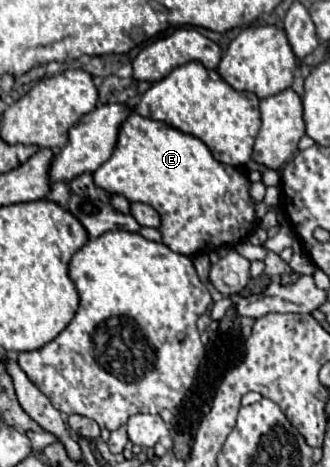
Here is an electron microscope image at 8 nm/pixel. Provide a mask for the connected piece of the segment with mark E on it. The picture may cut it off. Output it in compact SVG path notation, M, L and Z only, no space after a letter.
M133 112L119 134L117 146L111 154L111 158L99 166L93 172L95 184L111 194L121 194L129 202L143 202L151 204L161 214L161 236L163 242L179 252L179 254L209 254L215 250L215 234L217 234L217 248L235 246L243 236L251 234L257 228L257 216L255 216L255 200L249 196L251 180L245 174L245 168L233 168L217 162L211 154L211 150L195 136L185 134L177 128L171 128L165 122L143 118L137 112Z

